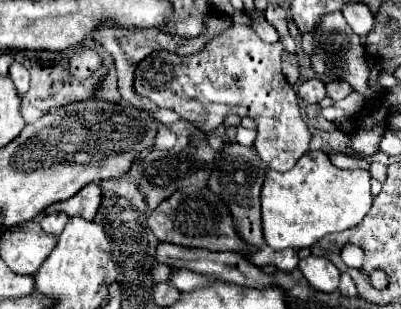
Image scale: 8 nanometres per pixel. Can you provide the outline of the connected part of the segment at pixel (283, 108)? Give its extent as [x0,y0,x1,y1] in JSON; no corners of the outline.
[134,24,310,172]

